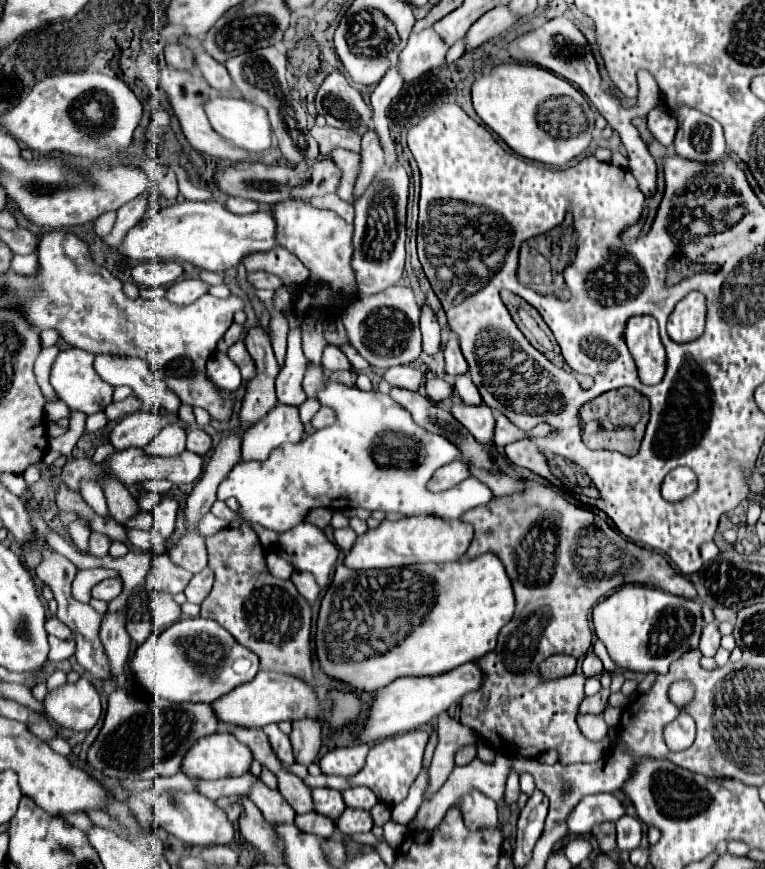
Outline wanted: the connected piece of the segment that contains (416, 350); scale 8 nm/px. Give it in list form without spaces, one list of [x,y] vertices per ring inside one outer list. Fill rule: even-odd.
[[[392,287],[376,297],[362,297],[354,301],[342,315],[344,327],[348,331],[350,345],[378,369],[388,369],[392,365],[408,365],[422,353],[420,337],[420,305],[416,303],[414,291],[410,287]]]

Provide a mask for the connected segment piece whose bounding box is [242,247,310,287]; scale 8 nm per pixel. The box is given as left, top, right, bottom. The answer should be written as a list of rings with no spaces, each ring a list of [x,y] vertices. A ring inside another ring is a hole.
[[[284,247],[272,249],[272,253],[254,253],[252,257],[246,257],[242,263],[248,273],[268,271],[282,277],[286,287],[304,287],[310,279],[310,271],[300,263],[298,257],[294,257]]]

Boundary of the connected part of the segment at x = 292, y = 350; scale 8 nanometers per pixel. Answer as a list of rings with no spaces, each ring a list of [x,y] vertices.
[[[290,329],[288,333],[288,353],[284,367],[276,379],[276,393],[278,401],[284,405],[302,405],[308,397],[302,389],[302,379],[304,379],[304,353],[300,347],[300,329]]]

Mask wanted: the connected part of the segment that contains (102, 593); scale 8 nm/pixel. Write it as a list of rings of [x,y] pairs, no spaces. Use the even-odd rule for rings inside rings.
[[[104,579],[92,589],[94,599],[104,599],[104,597],[116,597],[122,591],[122,581],[120,579]]]

